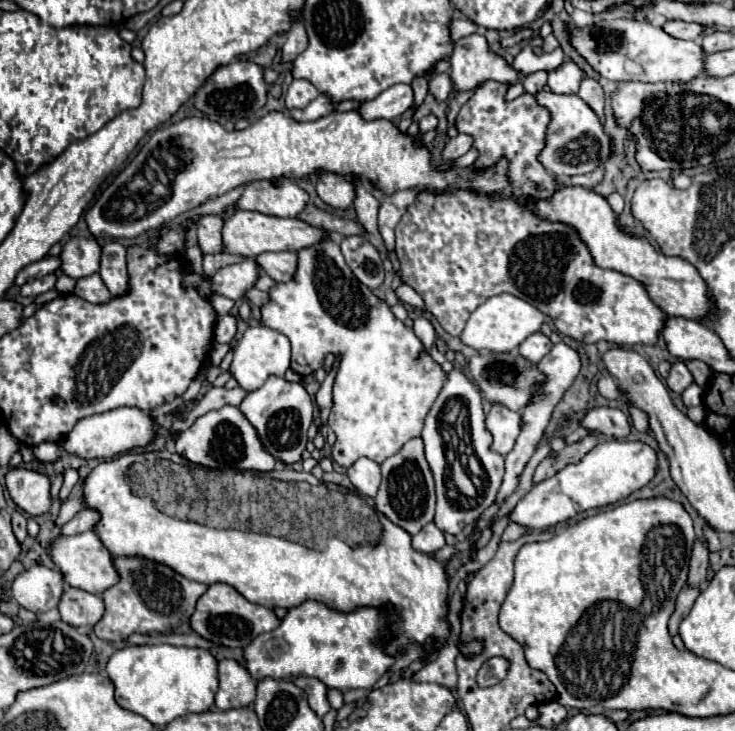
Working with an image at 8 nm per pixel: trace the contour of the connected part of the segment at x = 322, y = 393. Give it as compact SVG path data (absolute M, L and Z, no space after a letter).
M335 357L332 369L327 373L325 380L320 386L320 389L315 397L316 403L320 410L320 425L323 426L327 423L331 407L333 405L332 399L332 386L335 378L335 373L337 372L337 367L339 367L340 357Z

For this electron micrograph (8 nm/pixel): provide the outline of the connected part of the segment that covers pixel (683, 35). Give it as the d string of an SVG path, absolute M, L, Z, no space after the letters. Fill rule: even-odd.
M667 21L663 25L663 31L675 39L699 39L703 27L699 23L687 23L687 21Z

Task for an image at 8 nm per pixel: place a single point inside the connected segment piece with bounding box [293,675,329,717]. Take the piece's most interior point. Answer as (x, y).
(317, 692)

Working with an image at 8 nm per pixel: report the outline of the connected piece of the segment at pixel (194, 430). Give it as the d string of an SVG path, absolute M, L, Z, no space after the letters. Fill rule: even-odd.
M221 407L217 411L209 411L203 417L199 417L187 431L179 435L175 441L175 451L183 455L185 459L199 463L203 467L211 469L225 469L233 467L239 471L273 471L279 463L277 457L267 453L265 445L261 443L255 427L245 419L239 407Z

